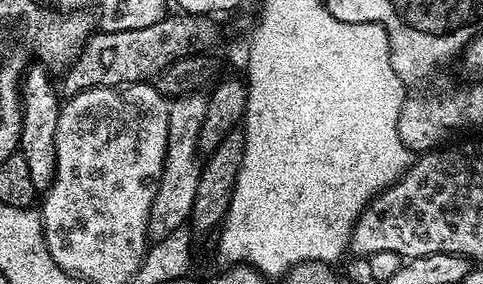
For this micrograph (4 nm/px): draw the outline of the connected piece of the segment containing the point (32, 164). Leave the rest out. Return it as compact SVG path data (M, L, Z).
M39 62L29 63L24 78L20 82L20 142L18 150L26 158L30 169L30 179L34 182L37 193L47 192L56 169L56 151L54 134L58 130L58 118L62 107L62 96L54 80L48 77L49 69Z

